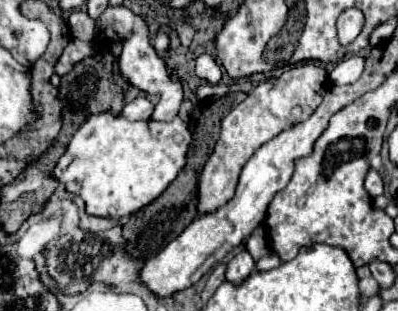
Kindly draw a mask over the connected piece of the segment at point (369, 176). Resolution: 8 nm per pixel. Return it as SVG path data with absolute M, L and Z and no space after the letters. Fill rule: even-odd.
M368 169L368 173L366 173L366 179L364 179L364 189L372 195L372 197L378 197L378 195L382 195L382 179L380 179L380 175L378 175L378 171L376 169Z

